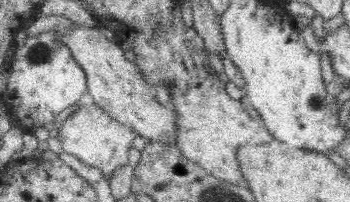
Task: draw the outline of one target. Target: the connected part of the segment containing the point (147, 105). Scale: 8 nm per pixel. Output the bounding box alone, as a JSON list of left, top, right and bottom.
[58,28,176,145]

